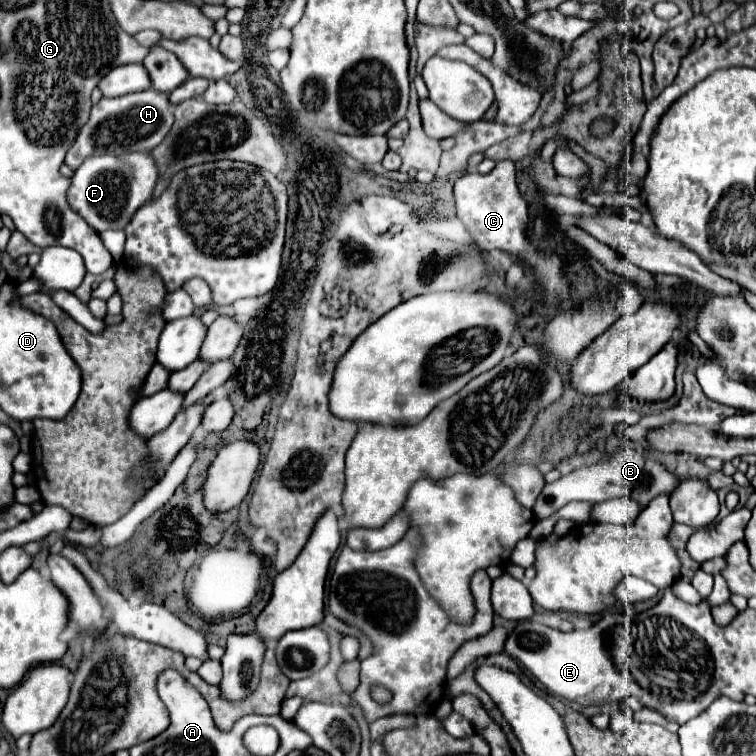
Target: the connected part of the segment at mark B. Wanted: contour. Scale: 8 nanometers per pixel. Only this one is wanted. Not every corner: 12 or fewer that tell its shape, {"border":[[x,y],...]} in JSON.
{"border":[[625,446],[547,484],[543,520],[573,500],[621,496],[641,510],[679,482],[667,466]]}

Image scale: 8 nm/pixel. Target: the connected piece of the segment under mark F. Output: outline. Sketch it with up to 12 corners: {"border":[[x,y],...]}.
{"border":[[149,152],[85,160],[69,206],[99,234],[153,194]]}

